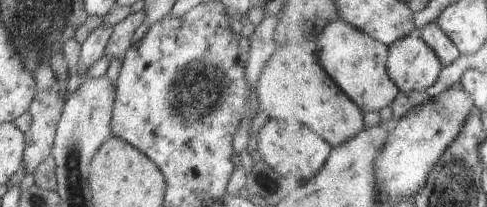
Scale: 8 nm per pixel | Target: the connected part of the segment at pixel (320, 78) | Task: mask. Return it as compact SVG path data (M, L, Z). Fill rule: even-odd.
M280 45L276 47L274 55L266 61L262 75L258 79L256 89L256 112L259 119L278 119L278 121L290 121L310 125L316 133L319 133L330 141L330 145L342 145L350 139L354 139L366 127L366 117L361 106L354 103L342 89L340 85L326 73L326 69L321 63L316 51L306 51L304 47L292 47L292 45Z

